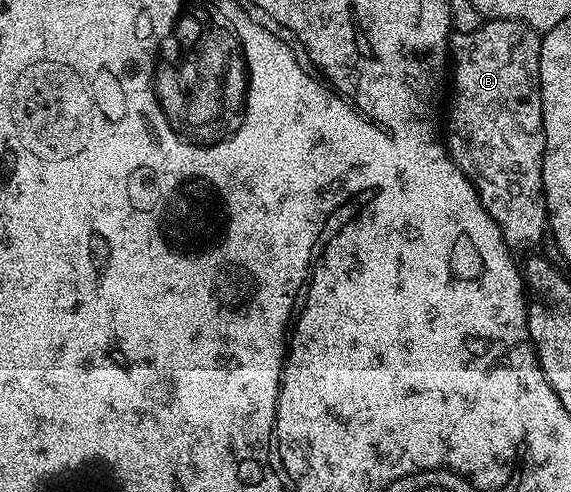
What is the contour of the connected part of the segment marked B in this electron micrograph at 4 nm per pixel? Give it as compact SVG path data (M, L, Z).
M484 19L479 28L473 30L472 33L459 33L455 32L449 41L449 60L453 65L453 72L455 68L455 105L451 108L451 113L447 116L447 136L445 132L445 143L448 153L452 160L455 161L455 165L464 172L471 179L471 185L477 190L479 200L485 206L485 210L493 218L493 222L497 222L497 226L501 230L501 234L505 238L505 242L511 245L512 249L519 250L519 248L527 248L530 244L538 242L542 236L546 237L549 232L549 221L547 219L547 199L543 193L543 155L547 149L547 143L545 142L545 134L543 133L543 111L541 110L541 90L539 89L539 59L541 58L541 36L535 29L531 28L527 24L521 23L520 20L489 20Z

